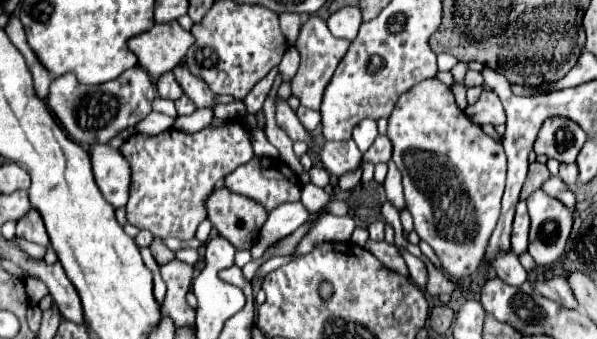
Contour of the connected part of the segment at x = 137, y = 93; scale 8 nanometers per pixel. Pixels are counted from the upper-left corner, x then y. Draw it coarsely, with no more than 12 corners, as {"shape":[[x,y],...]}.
{"shape":[[140,66],[84,86],[50,82],[46,104],[68,136],[106,144],[152,112]]}

